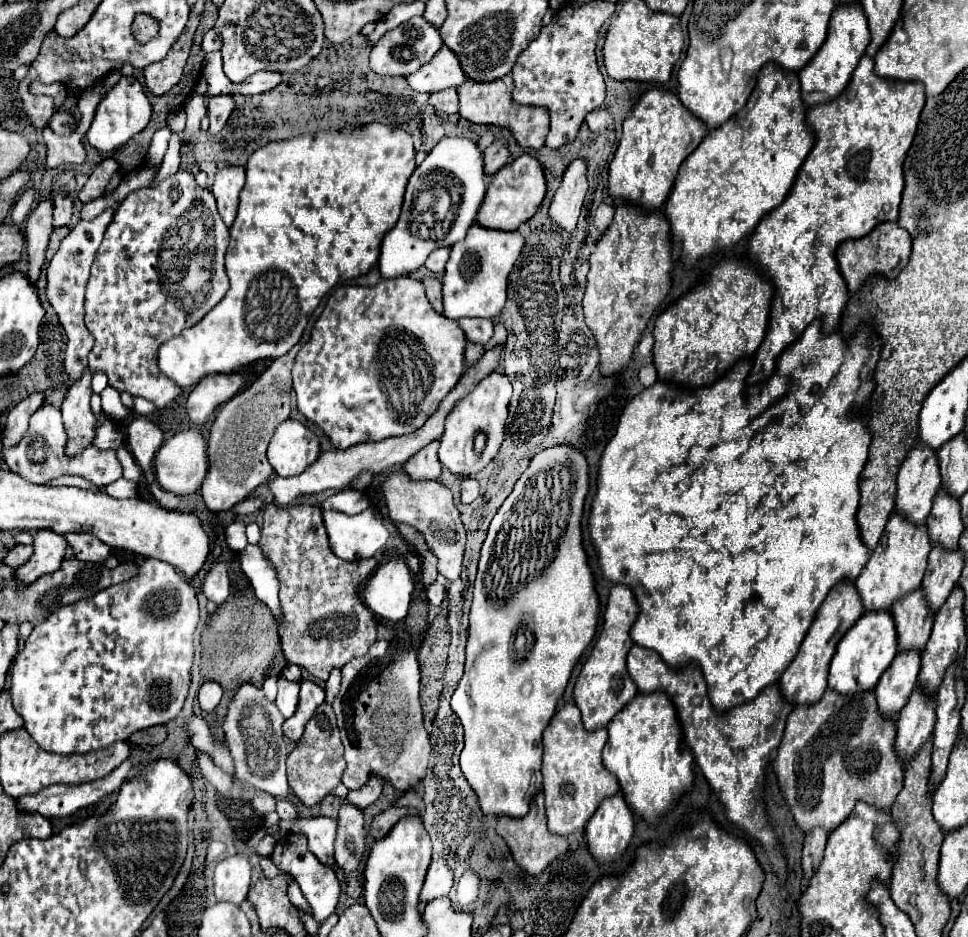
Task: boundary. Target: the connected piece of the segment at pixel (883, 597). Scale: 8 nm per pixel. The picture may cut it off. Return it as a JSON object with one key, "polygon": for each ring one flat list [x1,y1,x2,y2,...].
{"polygon":[[892,514,874,554,870,556,866,568,862,570,862,574,856,580,856,590,860,594,864,612,892,610,894,602,898,602,906,594,918,590,924,570,926,570,930,550,932,550,932,546,926,536,926,526,918,528,914,524,906,524,906,520]]}

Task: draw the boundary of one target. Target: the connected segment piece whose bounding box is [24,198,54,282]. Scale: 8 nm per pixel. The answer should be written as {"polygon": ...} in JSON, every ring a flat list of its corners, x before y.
{"polygon":[[50,198,42,200,28,216,28,222,26,222,26,238,28,238,28,260,30,260,30,270,28,270,28,278,32,282,38,280,38,274,40,274,40,268,44,264,44,252,48,248,48,240,50,240,50,234,54,230,52,226,52,206,54,202]]}

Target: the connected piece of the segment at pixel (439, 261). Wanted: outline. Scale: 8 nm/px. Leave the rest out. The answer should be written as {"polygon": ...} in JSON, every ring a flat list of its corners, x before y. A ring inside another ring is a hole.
{"polygon":[[438,248,438,250,434,250,428,256,428,260,426,260,426,268,430,272,434,272,434,274,442,274,444,272,444,266,448,262,448,252,450,252,450,248]]}

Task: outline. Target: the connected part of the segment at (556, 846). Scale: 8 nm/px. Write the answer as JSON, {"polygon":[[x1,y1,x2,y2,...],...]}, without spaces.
{"polygon":[[542,792,532,798,530,812,524,818,498,818,496,832,508,842,512,856,520,868,524,868,528,874,540,874,544,872,556,858,562,858,568,852,568,840,564,836,554,836,546,828,546,812,544,812,544,796]]}

